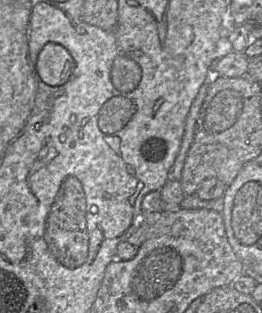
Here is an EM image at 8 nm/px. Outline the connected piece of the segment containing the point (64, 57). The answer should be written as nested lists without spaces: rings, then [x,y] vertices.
[[[56,42],[46,43],[36,59],[39,77],[48,85],[63,85],[73,70],[73,58],[70,52]]]

